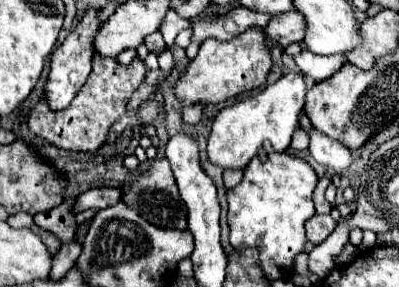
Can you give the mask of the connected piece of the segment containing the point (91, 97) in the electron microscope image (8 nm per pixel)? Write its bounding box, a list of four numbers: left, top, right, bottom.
[29,54,145,152]

